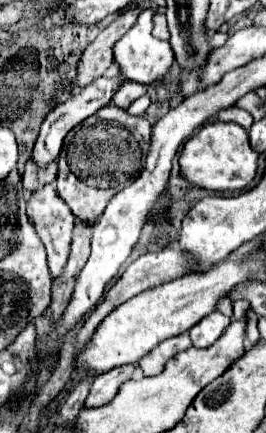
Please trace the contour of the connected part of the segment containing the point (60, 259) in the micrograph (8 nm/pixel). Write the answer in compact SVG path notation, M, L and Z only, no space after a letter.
M44 186L32 192L26 214L46 246L50 274L60 276L70 256L70 238L74 228L72 210L56 194L54 186Z

